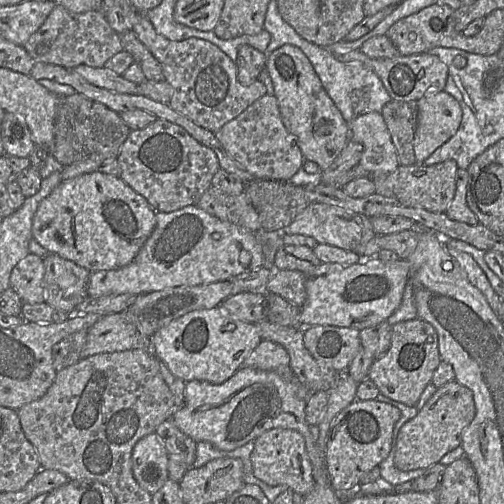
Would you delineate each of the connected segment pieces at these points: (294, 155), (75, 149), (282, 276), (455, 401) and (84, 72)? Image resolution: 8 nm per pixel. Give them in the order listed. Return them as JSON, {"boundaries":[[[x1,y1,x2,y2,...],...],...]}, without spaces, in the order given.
{"boundaries":[[[264,95,215,133,226,152,255,180,289,181,304,163,296,137,284,126,275,95]],[[76,93,63,97,59,103,54,123,54,143,50,155,63,167,81,161,114,160,130,131,118,113]],[[295,270,274,271,264,291,278,295,298,308,306,301,305,274]],[[456,380,437,388,417,415,399,430,394,456,395,467,403,472,426,470,461,445,462,434,475,417,472,391]],[[77,66,73,71,82,76,90,84,120,94,137,94,138,84,126,80,122,75,116,74,106,67,93,68]]]}

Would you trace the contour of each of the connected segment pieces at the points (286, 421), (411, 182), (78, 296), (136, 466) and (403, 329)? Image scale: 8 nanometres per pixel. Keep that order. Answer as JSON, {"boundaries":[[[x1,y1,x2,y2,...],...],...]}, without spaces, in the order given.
{"boundaries":[[[240,367,222,384,198,380,186,382,183,405,176,409,173,419,177,428,196,443,208,442,222,451,235,450,271,429,295,430,305,440,315,483,330,485,324,454,313,441,305,407,306,401,296,396,294,386,277,373]],[[446,160,431,166,423,164,399,165,386,177,386,186,391,191,391,197,407,206,421,207,431,212,442,213,447,210,455,195,458,169,454,160]],[[55,254,43,257,45,303,68,315,88,297,90,272]],[[155,433,144,436,134,445,131,455,133,476,150,495,169,479,168,461,167,450]],[[417,317,392,326,390,347,383,357,373,362,368,379,376,385,382,395,406,406,415,407,440,362,435,328]]]}

